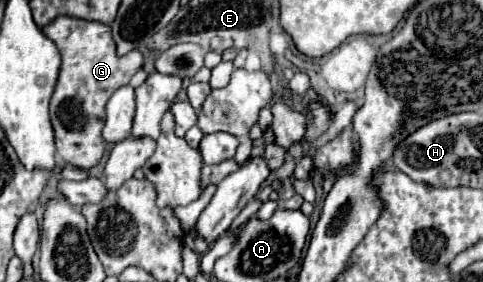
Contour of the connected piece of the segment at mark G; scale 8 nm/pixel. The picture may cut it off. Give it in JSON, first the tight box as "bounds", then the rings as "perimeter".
{"bounds":[43,17,143,171],"perimeter":[[[57,17],[43,33],[57,45],[61,53],[61,71],[49,103],[49,117],[55,133],[55,145],[59,157],[77,167],[89,171],[95,167],[105,151],[101,129],[105,125],[105,105],[109,97],[143,67],[141,51],[129,51],[119,57],[111,27],[97,21],[85,21],[75,17]]]}

